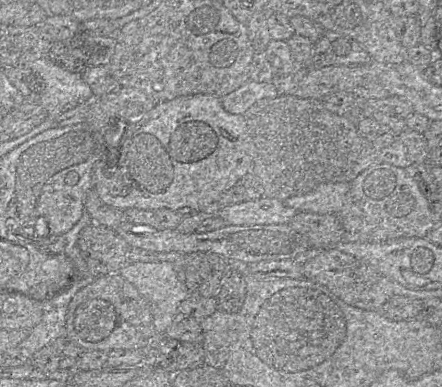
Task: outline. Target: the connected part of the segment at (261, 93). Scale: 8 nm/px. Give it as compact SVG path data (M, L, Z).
M247 81L238 89L220 98L222 107L230 114L243 115L256 101L275 98L279 94L272 82Z

